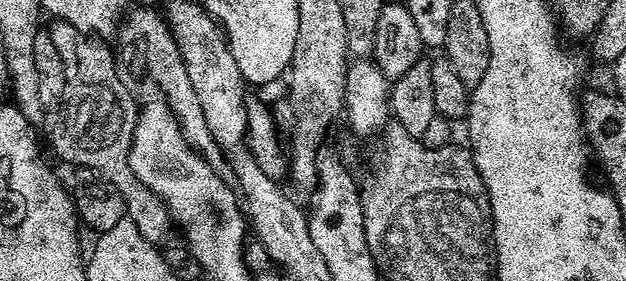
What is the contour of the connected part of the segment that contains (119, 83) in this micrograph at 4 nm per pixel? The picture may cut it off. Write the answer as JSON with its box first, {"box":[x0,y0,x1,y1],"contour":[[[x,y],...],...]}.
{"box":[49,19,173,247],"contour":[[[55,19],[50,23],[52,24],[49,26],[51,38],[57,46],[57,52],[61,55],[61,63],[65,63],[65,99],[63,106],[57,111],[59,122],[51,133],[51,145],[55,148],[56,155],[71,165],[79,165],[75,167],[82,167],[84,170],[97,174],[107,184],[112,185],[121,195],[121,199],[125,199],[127,217],[133,223],[137,223],[137,231],[145,235],[149,244],[156,247],[162,246],[164,244],[163,225],[172,224],[173,218],[163,198],[149,191],[149,187],[145,187],[145,183],[137,179],[137,175],[133,173],[133,167],[129,167],[129,151],[135,130],[137,104],[135,105],[130,91],[123,86],[123,81],[115,70],[114,55],[103,46],[106,44],[102,40],[77,31],[77,27],[73,27],[69,22]]]}

